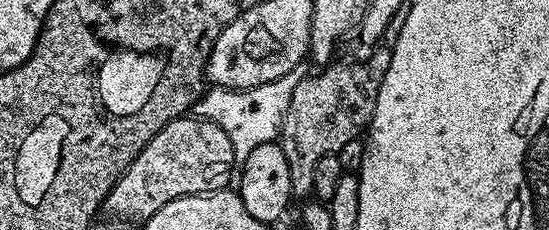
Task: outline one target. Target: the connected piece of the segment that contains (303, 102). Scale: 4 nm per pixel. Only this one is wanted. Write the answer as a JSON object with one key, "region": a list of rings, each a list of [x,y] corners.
{"region":[[[379,48],[367,58],[345,61],[335,61],[314,72],[318,74],[307,73],[300,80],[300,84],[296,84],[296,92],[292,92],[292,104],[288,104],[288,112],[282,121],[280,145],[284,152],[284,160],[288,160],[290,193],[295,199],[306,200],[313,195],[312,175],[316,172],[316,164],[320,164],[320,160],[324,160],[324,156],[338,155],[340,148],[344,148],[344,144],[348,144],[348,140],[359,137],[369,127],[376,108],[376,96],[380,92],[380,84],[384,80],[384,72],[388,72],[390,50]]]}

